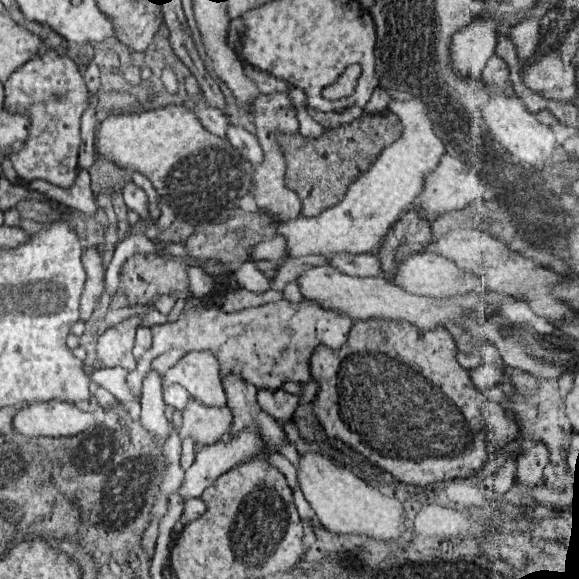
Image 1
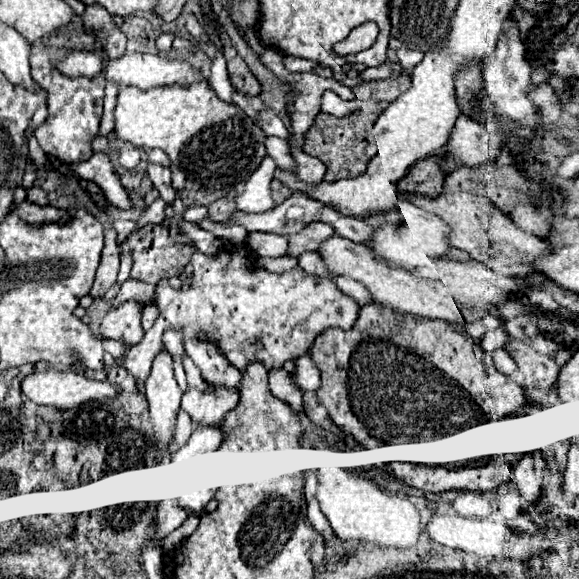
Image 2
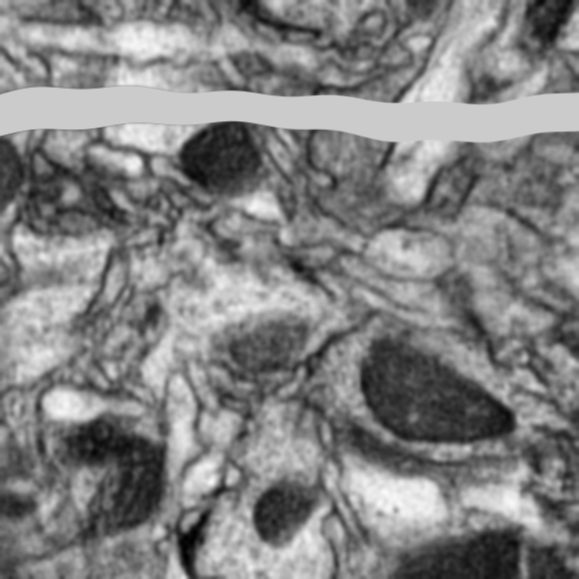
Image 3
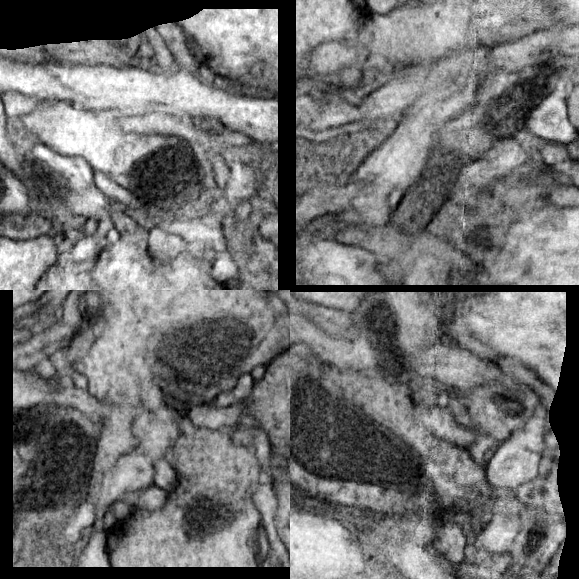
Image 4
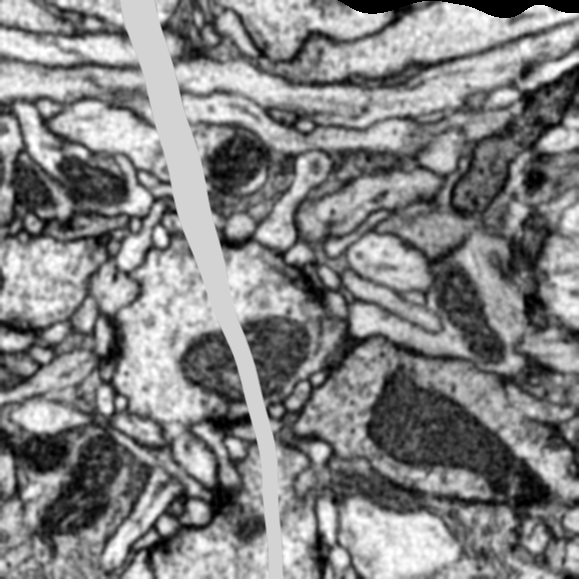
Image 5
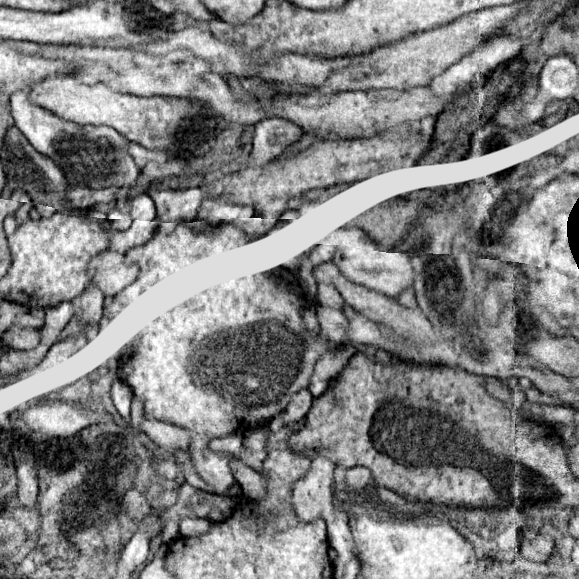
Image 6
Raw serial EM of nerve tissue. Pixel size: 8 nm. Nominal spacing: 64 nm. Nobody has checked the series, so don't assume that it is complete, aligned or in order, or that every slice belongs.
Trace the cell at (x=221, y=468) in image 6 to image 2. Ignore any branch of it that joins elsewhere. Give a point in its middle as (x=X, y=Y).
(x=206, y=409)

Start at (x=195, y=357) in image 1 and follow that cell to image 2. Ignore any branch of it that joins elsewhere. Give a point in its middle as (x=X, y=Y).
(x=215, y=370)

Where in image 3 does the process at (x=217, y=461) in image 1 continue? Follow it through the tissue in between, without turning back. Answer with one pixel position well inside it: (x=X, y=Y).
(x=205, y=477)

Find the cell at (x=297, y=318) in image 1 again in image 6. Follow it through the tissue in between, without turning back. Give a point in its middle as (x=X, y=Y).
(x=220, y=350)

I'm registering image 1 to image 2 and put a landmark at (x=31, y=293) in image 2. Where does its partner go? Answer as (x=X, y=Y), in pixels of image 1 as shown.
(x=16, y=326)

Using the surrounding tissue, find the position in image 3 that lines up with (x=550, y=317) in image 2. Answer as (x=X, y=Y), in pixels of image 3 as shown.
(x=575, y=332)

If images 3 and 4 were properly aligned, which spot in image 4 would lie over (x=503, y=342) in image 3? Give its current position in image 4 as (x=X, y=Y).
(x=424, y=381)

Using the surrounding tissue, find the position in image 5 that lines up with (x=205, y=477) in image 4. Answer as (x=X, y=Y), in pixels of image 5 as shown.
(x=249, y=488)

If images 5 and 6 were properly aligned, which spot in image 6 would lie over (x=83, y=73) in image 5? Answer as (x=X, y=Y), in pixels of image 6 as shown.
(x=72, y=49)

